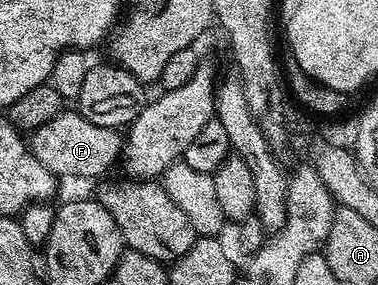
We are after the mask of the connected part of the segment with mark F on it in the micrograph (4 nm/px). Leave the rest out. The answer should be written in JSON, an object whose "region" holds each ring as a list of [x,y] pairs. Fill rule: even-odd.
{"region":[[[64,111],[57,119],[49,119],[45,127],[37,127],[29,137],[31,153],[54,173],[56,178],[99,177],[110,171],[123,156],[125,137],[113,127],[97,127],[77,111]]]}

